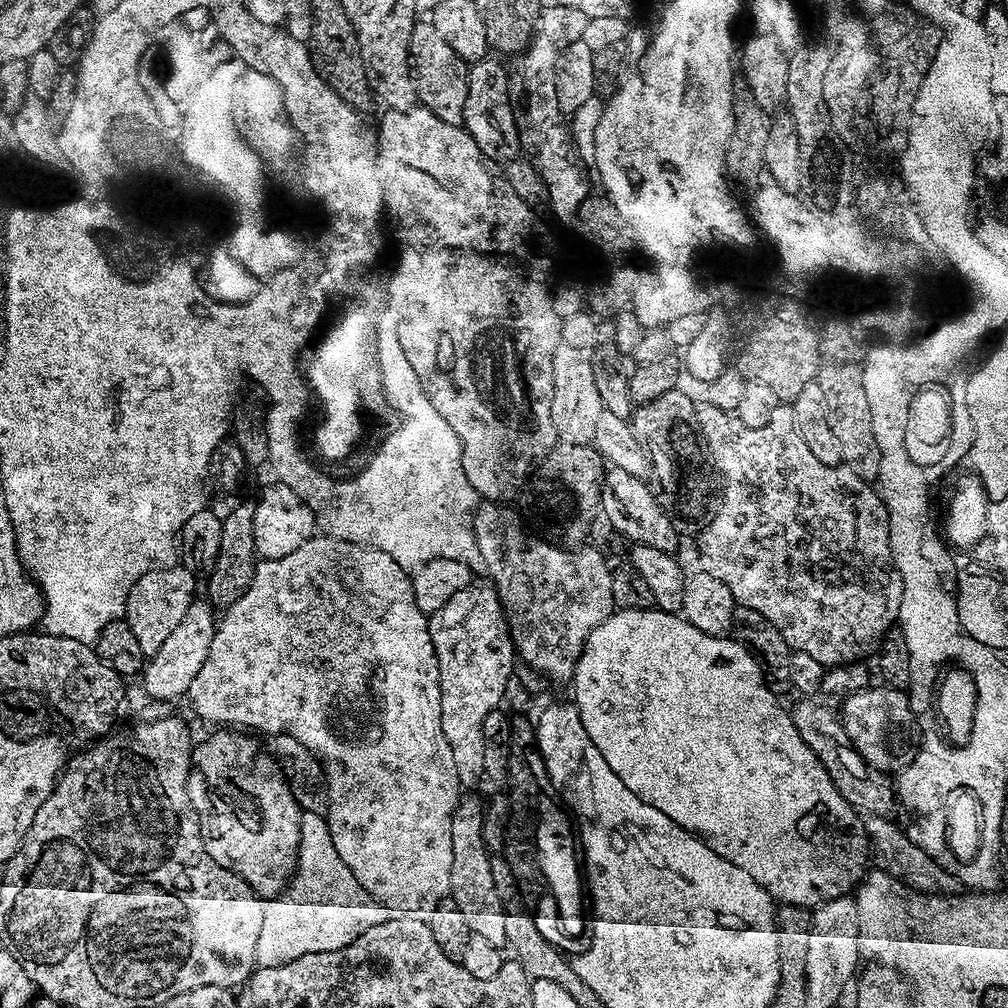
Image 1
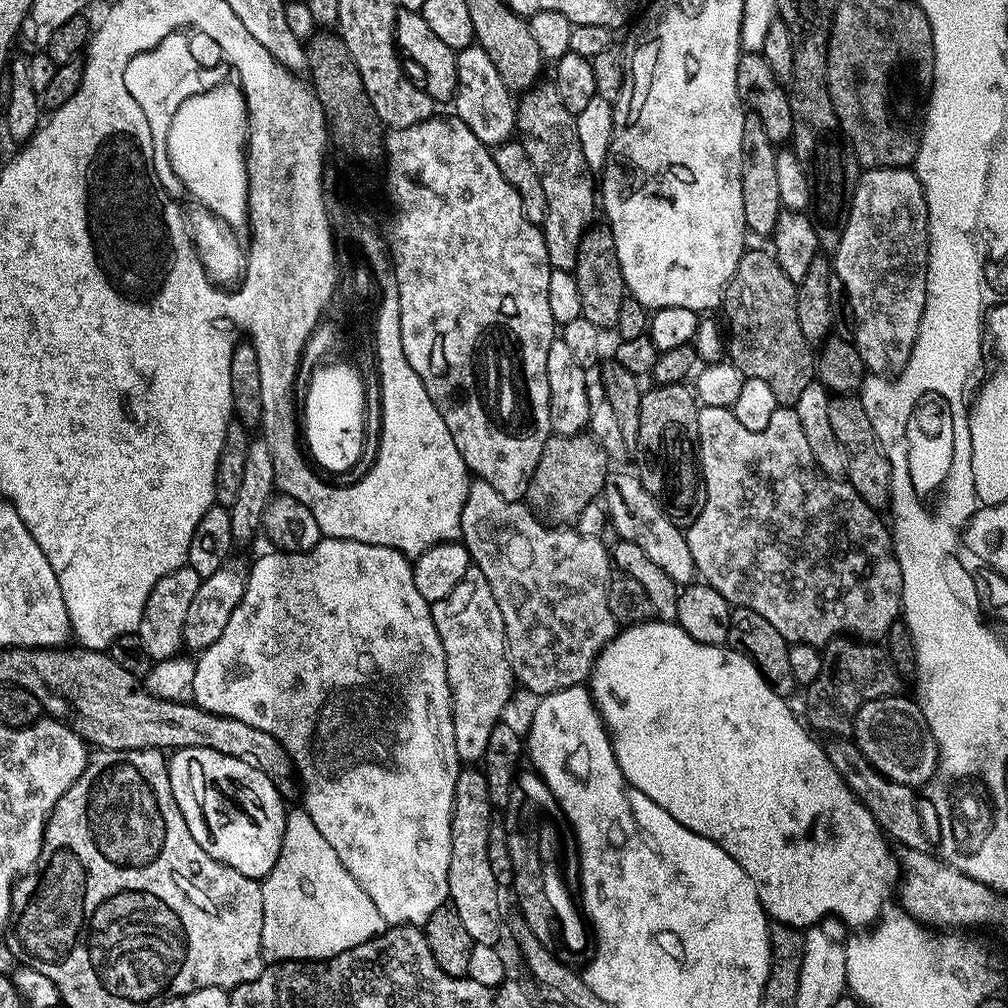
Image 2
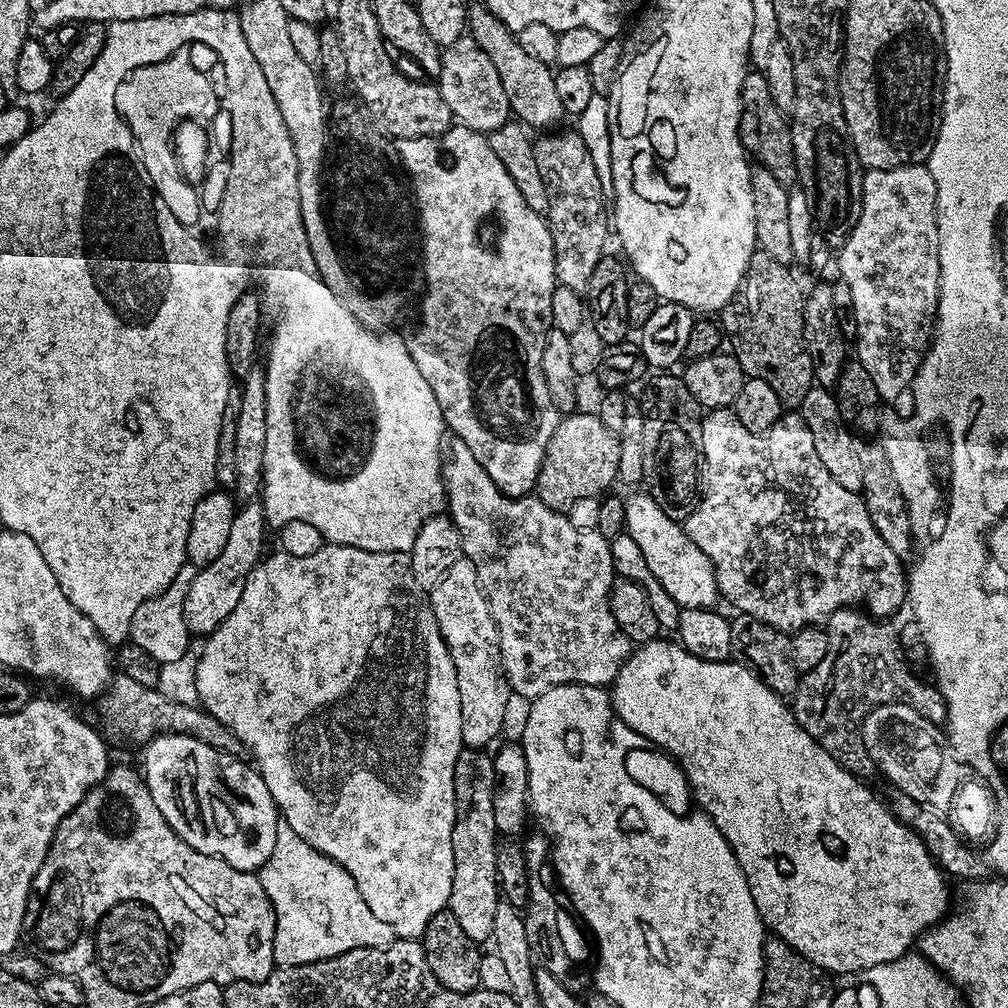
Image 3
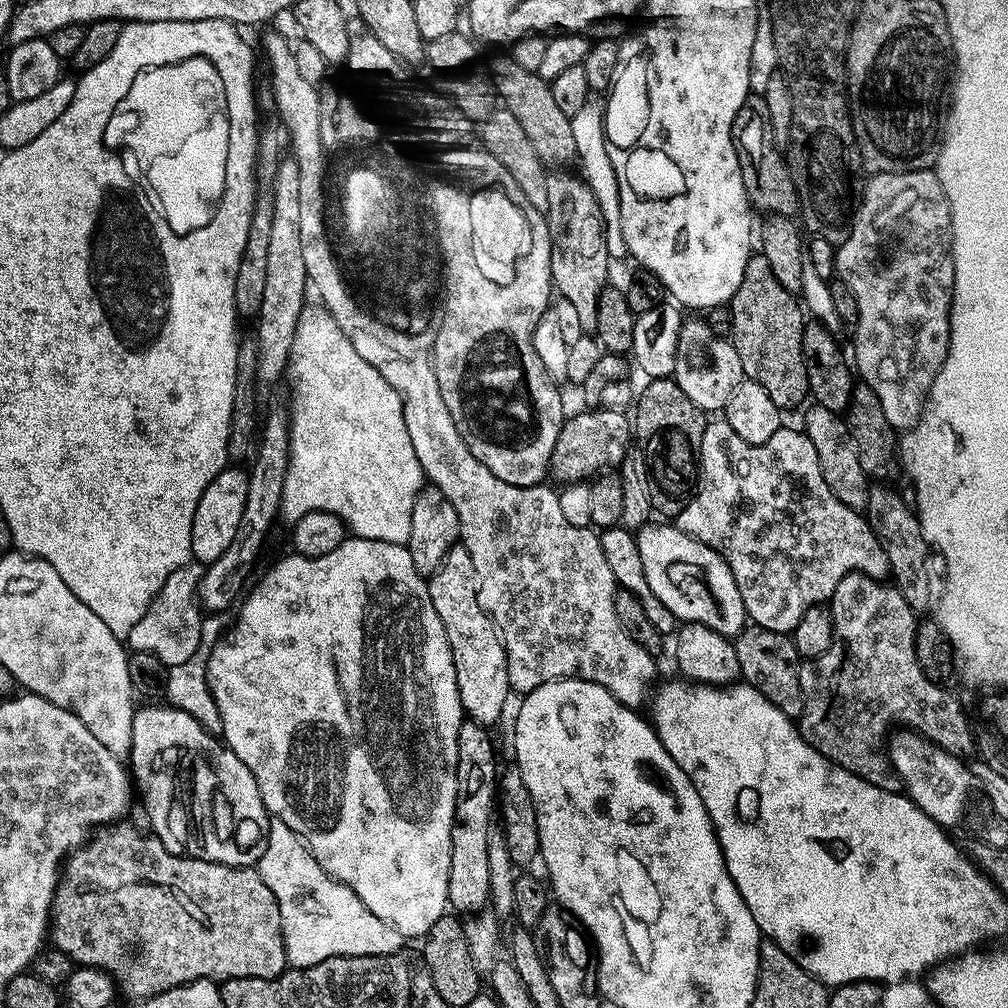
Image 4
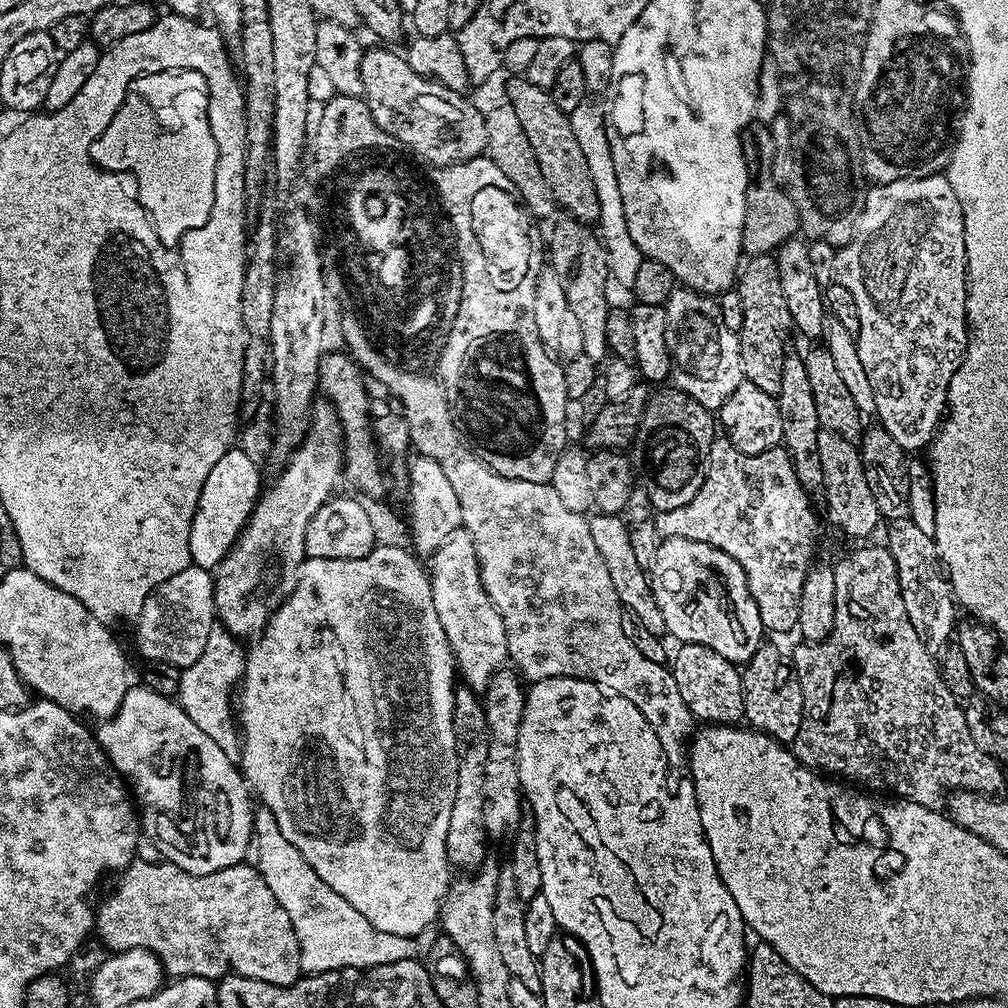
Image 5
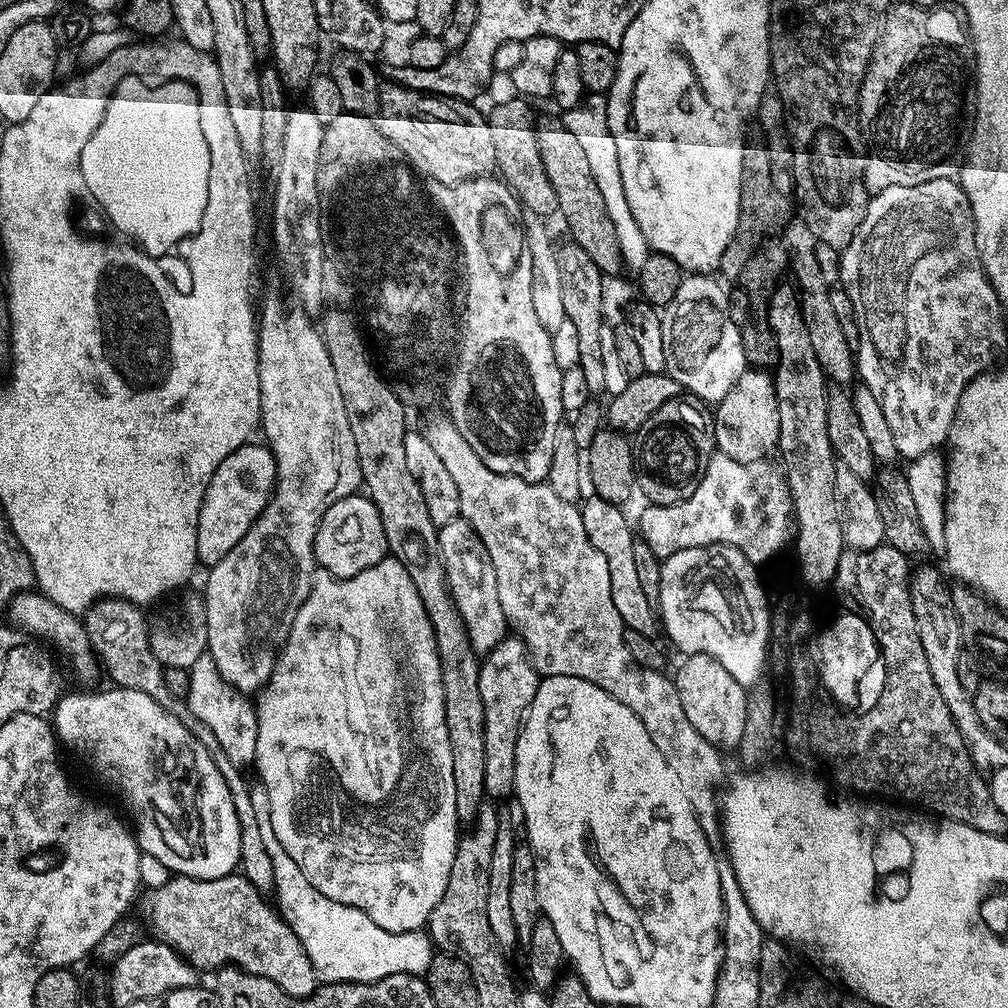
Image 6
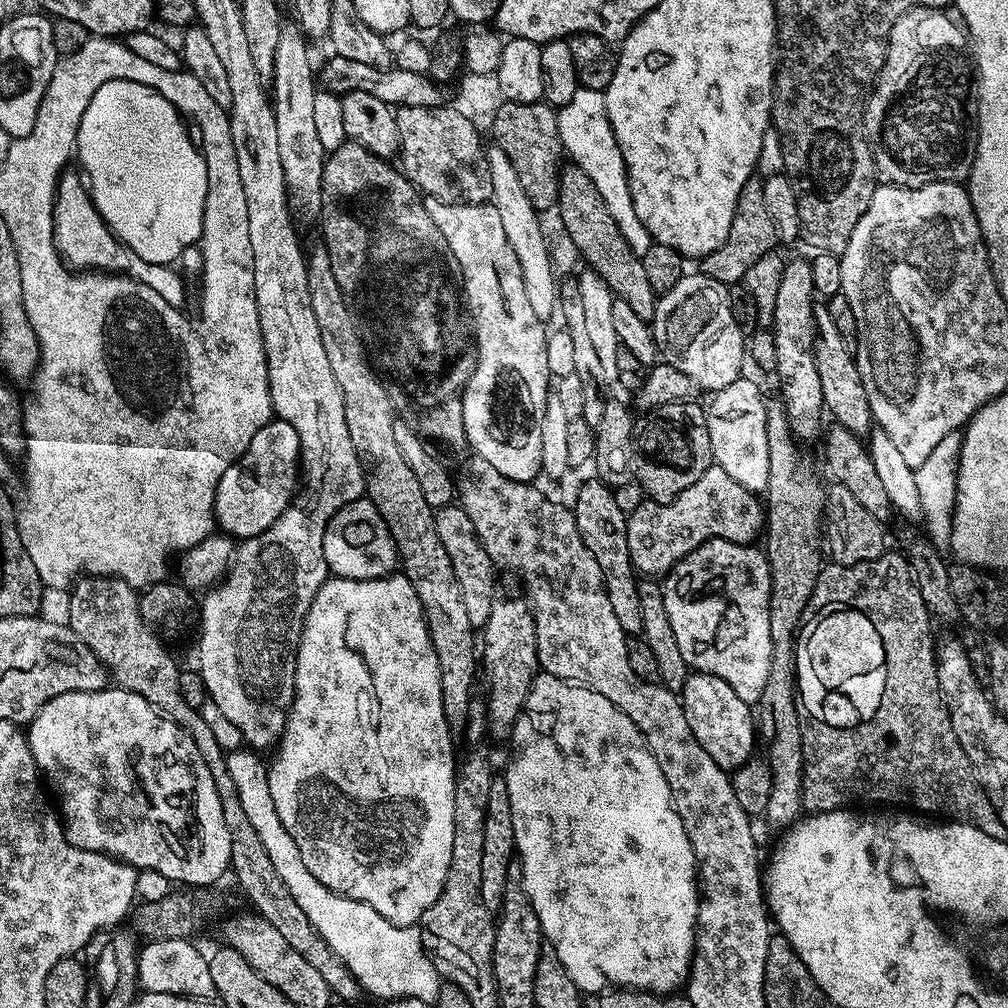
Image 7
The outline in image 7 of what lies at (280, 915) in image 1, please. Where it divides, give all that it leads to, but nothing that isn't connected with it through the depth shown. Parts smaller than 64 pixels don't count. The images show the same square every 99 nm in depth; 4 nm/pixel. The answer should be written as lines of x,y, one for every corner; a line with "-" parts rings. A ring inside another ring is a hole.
252,750
229,751
226,757
230,778
234,778
234,790
238,790
238,802
242,802
242,810
246,810
246,818
250,818
250,826
254,826
258,838
262,840
262,846
266,848
266,854
270,854
270,862
274,862
274,870
278,870
282,882
286,882
286,890
290,890
294,902
302,906
314,930
336,957
351,970
361,989
367,995
369,992
370,995
377,996
385,1002
406,999
421,1000
429,1006
435,1005
442,976
437,965
424,951
424,943
420,941
419,927
399,928
396,924
391,924
386,918
382,918
382,914
378,914
378,910
374,910
374,906
366,906
357,900
339,896
337,892
332,892
326,886
322,886
322,882
318,882
318,878
314,878
310,870
306,870
302,862
302,854
298,854
298,846
294,846
294,838
290,838
286,826
282,826
282,818
278,818
278,810
274,810
274,798
270,798
268,764
260,761
256,756
259,755

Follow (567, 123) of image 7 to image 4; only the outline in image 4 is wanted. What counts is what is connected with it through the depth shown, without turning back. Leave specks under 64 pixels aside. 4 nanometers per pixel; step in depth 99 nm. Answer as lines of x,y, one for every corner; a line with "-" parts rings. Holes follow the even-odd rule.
589,95
586,106
578,110
578,114
572,117
572,129
574,130
574,146
576,147
576,160
580,164
579,175
593,191
597,199
598,207
604,219
605,246
609,257
622,259
628,256
626,238
622,238
622,222
620,221
620,191
618,190
618,178
614,174
614,166
610,162
608,153
608,140
604,136
604,109
605,101
599,95

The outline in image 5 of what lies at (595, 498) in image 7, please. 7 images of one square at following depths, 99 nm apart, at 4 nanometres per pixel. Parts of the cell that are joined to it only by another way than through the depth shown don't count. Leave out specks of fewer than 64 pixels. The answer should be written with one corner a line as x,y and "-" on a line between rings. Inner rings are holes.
599,513
588,521
590,535
594,538
594,546
598,546
598,554
602,554
602,562
606,562
606,571
610,574
610,582
614,582
614,590
618,590
621,605
634,617
650,634
663,637
668,631
666,618
662,618
662,610
658,610
658,602
652,593
652,582
649,573
638,566
634,550
630,547
628,525
624,523
623,515

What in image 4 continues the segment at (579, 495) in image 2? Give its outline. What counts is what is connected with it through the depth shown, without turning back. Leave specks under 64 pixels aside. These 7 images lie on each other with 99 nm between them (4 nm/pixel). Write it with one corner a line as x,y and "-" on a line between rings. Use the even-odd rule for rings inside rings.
593,407
588,412
580,412
577,416
569,415
564,421
562,430
558,434
558,442
554,442
554,450
552,457
548,463
548,470
551,479
556,479
557,485
578,484
588,482
597,474
603,473
605,470
615,469
622,462
622,458
628,452
630,445
634,440
634,424
631,419
628,420
623,411
614,408

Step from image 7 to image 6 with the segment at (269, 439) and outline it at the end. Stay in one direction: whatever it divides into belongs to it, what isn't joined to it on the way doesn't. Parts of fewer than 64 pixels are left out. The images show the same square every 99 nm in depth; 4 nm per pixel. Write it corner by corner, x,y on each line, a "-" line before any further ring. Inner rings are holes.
249,442
243,444
234,454
226,454
222,458
222,466
214,470
214,478
210,478
210,486
206,486
206,494
202,498
202,510
198,510
198,534
196,535
196,558
201,565
211,566
222,562
238,542
254,526
254,522
262,514
262,510
272,499
272,489
276,486
276,459
267,443

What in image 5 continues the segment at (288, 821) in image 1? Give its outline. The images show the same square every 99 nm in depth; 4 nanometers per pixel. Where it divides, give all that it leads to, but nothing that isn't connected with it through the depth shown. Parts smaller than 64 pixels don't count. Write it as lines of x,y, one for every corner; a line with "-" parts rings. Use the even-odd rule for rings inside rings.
129,690
126,698
122,698
122,706
118,706
118,710
114,715
97,727
100,729
95,729
94,735
101,748
103,748
104,753
108,755
108,761
111,762
112,767
126,781
127,787
130,789
131,795
138,805
138,816
142,821
142,832
154,840
154,845
158,846
163,859
167,863
178,866
195,876
205,876
211,872
217,872
223,868
229,868
241,863
247,857
244,855
247,854
248,848
250,852
250,845
254,840
254,800
250,795
250,789
242,775
241,769
235,763
232,763
225,754
222,754
222,749
217,743
205,739
203,733
197,731
195,725
187,721
186,717
182,715
181,709
174,706
171,699
165,698
162,694
154,694
147,690
139,691

